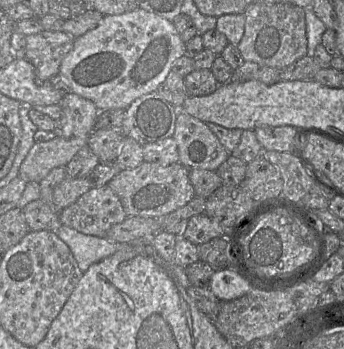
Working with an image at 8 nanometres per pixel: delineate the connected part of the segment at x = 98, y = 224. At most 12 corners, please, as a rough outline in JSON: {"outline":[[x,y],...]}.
{"outline":[[108,185],[59,213],[61,224],[102,238],[127,217]]}

